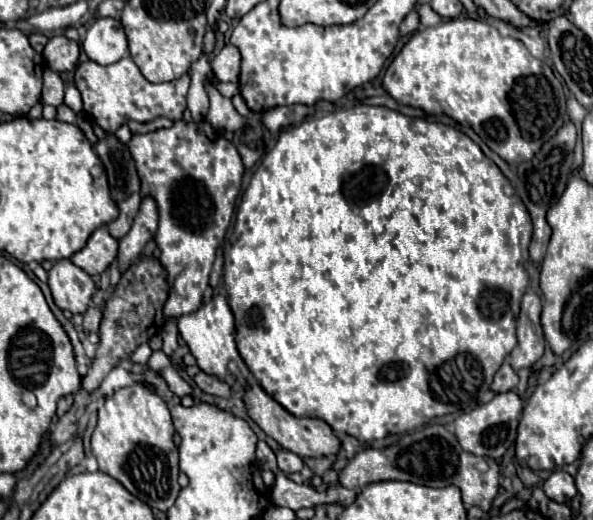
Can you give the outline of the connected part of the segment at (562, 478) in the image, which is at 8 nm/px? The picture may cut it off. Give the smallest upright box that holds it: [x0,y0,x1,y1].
[543,469,577,503]

